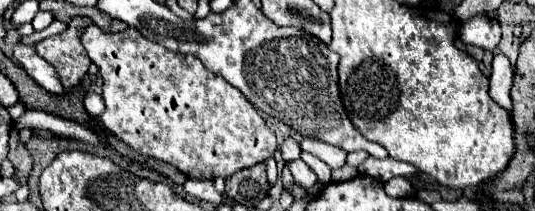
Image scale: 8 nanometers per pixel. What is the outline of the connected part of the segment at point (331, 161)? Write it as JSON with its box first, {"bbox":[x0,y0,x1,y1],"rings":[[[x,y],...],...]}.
{"bbox":[302,139,346,169],"rings":[[[304,139],[302,143],[302,149],[320,157],[330,169],[338,169],[346,163],[346,151],[344,149],[338,149],[338,147],[332,147],[324,141],[316,141],[316,139]]]}

